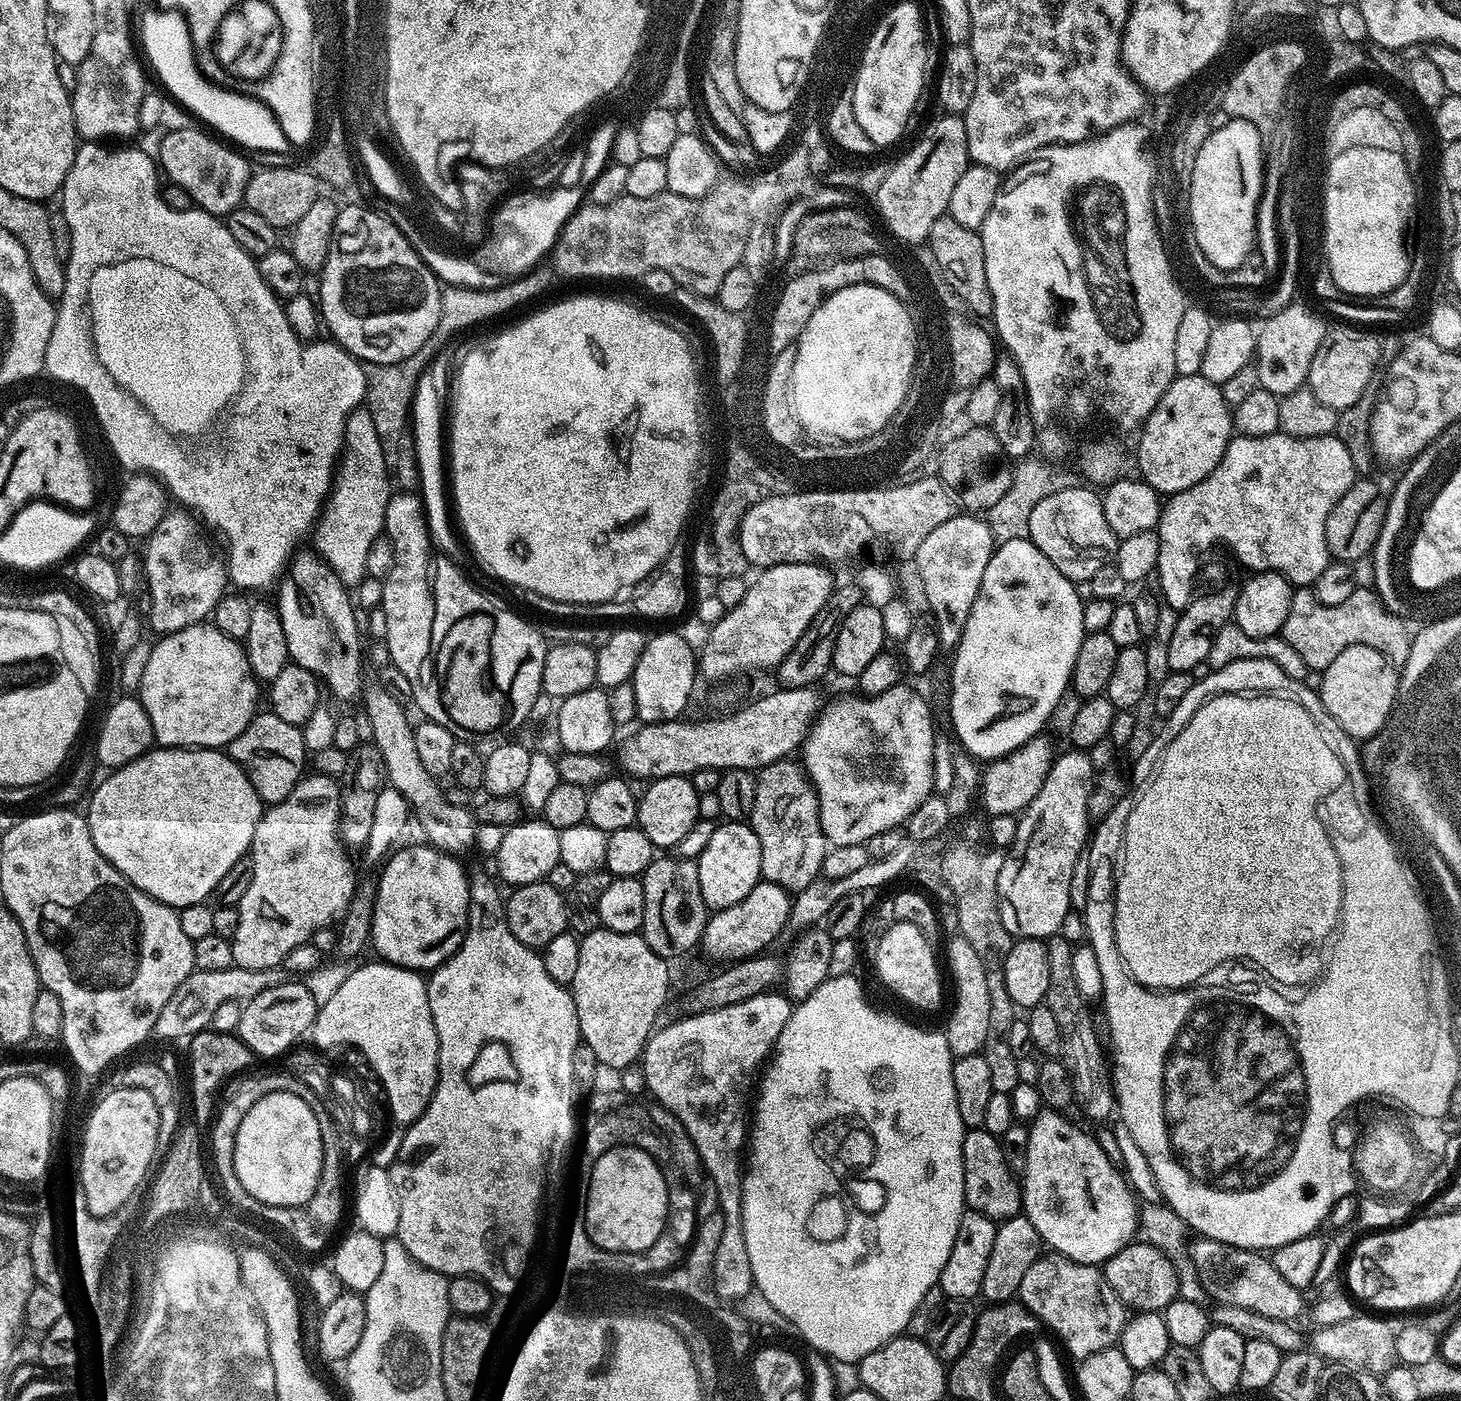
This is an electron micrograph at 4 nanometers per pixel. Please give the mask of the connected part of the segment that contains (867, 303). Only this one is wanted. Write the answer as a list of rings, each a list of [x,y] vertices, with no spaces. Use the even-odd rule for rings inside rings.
[[[869,284],[838,290],[818,305],[795,341],[796,356],[790,370],[792,414],[800,428],[833,434],[872,432],[887,417],[887,411],[896,408],[906,378],[906,362],[912,360],[909,340],[913,334],[906,311],[897,296]]]

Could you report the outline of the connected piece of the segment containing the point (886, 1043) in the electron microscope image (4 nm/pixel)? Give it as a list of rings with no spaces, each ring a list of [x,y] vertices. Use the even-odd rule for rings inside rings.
[[[855,975],[829,976],[827,980],[822,982],[822,986],[818,986],[818,990],[814,990],[814,994],[810,994],[805,1000],[799,1001],[793,1007],[786,1026],[782,1026],[782,1034],[778,1034],[775,1049],[758,1080],[758,1095],[754,1100],[754,1115],[750,1120],[750,1151],[746,1156],[744,1203],[742,1205],[746,1250],[750,1254],[750,1266],[752,1267],[752,1279],[755,1287],[766,1298],[766,1302],[770,1302],[770,1306],[774,1306],[774,1310],[778,1310],[778,1314],[784,1316],[789,1325],[793,1324],[804,1335],[804,1340],[810,1347],[817,1348],[815,1351],[821,1357],[831,1358],[836,1362],[841,1360],[844,1364],[852,1365],[855,1365],[862,1358],[866,1358],[866,1354],[874,1354],[874,1350],[878,1350],[886,1342],[890,1342],[895,1336],[901,1335],[907,1329],[914,1310],[918,1310],[918,1302],[922,1302],[922,1298],[926,1298],[928,1291],[937,1287],[940,1283],[942,1266],[946,1266],[946,1258],[950,1258],[950,1250],[954,1250],[954,1238],[958,1238],[958,1226],[962,1214],[966,1210],[964,1202],[964,1163],[962,1162],[962,1142],[966,1129],[962,1122],[962,1114],[958,1114],[958,1098],[954,1098],[954,1074],[952,1073],[954,1057],[948,1045],[948,1040],[943,1031],[931,1032],[928,1028],[919,1028],[916,1024],[907,1024],[906,1021],[899,1020],[896,1016],[887,1016],[886,1013],[871,1008],[868,1005],[867,998],[864,997],[863,986],[856,979]]]

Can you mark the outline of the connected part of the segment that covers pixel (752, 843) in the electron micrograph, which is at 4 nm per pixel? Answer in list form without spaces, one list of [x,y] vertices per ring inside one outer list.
[[[717,823],[706,850],[696,860],[698,866],[698,886],[702,886],[702,898],[709,910],[719,910],[734,906],[754,890],[762,877],[762,846],[758,846],[758,834],[754,834],[751,823]]]

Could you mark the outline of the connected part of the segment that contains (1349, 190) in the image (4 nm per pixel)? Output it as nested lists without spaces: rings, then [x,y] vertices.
[[[1369,146],[1344,152],[1332,165],[1328,180],[1328,231],[1322,234],[1326,263],[1334,282],[1348,298],[1370,296],[1378,298],[1380,289],[1396,284],[1404,273],[1404,255],[1400,248],[1400,225],[1405,216],[1417,207],[1413,173],[1408,170],[1404,157],[1393,151]]]

